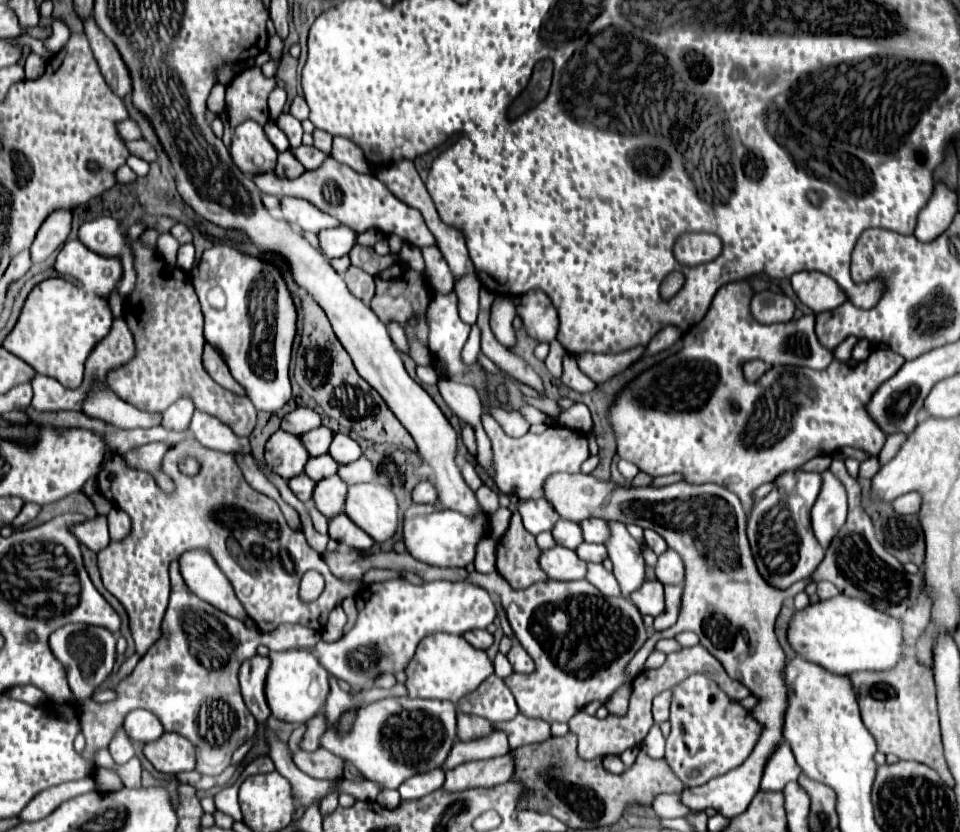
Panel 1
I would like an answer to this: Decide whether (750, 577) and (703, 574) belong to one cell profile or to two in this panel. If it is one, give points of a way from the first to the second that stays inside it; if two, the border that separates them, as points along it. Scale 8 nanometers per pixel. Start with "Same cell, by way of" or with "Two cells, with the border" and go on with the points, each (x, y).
Same cell, by way of (726, 578)

